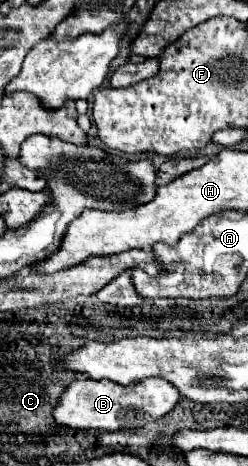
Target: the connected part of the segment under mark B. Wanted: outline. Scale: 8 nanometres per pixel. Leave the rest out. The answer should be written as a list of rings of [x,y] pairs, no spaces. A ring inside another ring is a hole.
[[[77,378],[63,392],[63,398],[53,410],[53,418],[69,428],[77,430],[123,430],[123,428],[139,428],[151,420],[163,418],[171,412],[181,400],[179,390],[167,382],[165,378],[145,378],[131,386],[119,386],[111,380],[91,380]],[[127,406],[127,410],[125,410]]]

